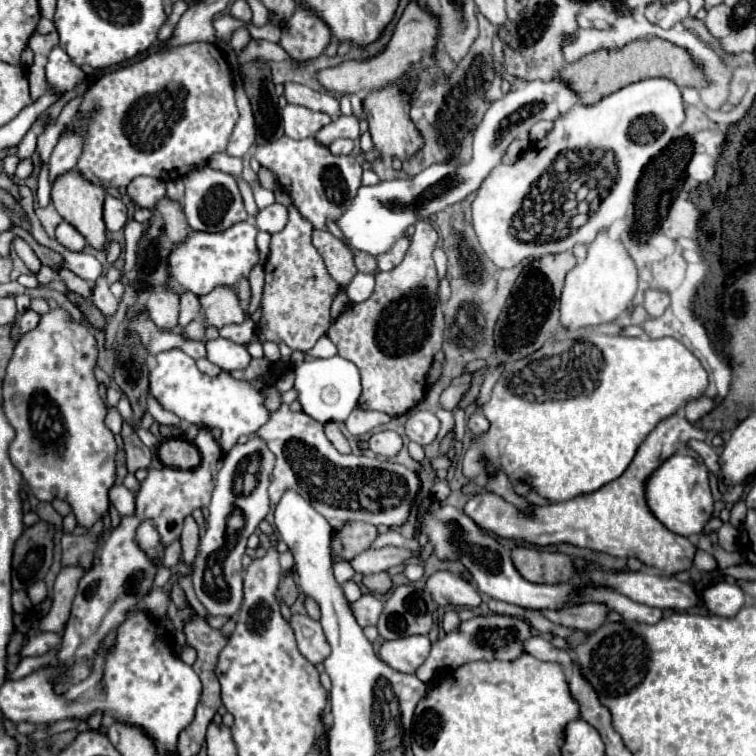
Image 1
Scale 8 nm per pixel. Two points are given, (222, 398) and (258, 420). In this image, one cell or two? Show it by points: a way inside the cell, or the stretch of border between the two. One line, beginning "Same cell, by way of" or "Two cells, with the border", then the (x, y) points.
Same cell, by way of (224, 396)

